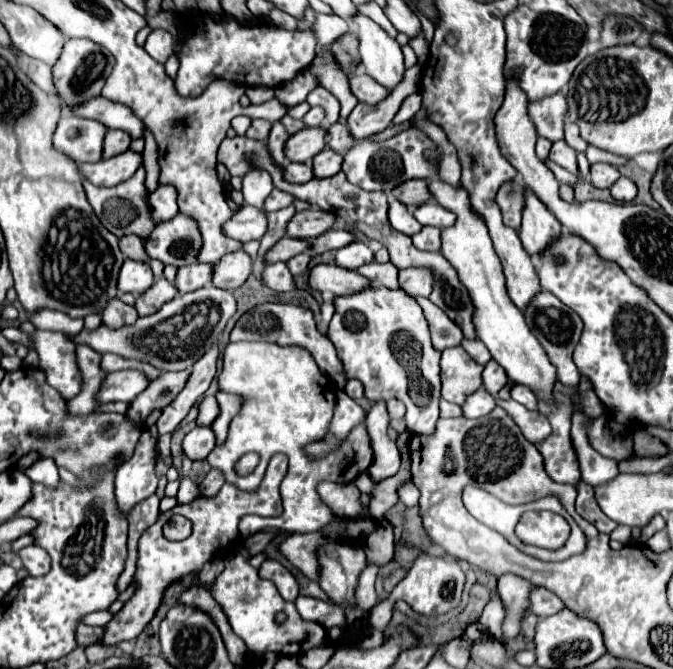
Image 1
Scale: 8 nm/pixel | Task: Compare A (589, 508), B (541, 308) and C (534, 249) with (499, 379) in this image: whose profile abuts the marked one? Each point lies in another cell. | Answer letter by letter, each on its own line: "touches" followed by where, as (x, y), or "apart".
A: apart
B: apart
C: apart

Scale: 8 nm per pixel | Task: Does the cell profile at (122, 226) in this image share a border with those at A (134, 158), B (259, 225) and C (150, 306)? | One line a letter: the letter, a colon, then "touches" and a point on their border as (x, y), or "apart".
A: touches (113, 185)
B: apart
C: apart

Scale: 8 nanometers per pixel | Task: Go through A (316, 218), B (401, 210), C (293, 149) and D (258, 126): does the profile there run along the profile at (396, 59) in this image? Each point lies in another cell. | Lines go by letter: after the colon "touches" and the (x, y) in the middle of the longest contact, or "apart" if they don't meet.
A: apart
B: apart
C: apart
D: apart

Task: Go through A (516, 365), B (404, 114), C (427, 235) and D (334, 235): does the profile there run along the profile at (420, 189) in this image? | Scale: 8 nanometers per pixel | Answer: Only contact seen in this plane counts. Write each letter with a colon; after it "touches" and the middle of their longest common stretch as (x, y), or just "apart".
A: touches (429, 191)
B: apart
C: apart
D: apart

